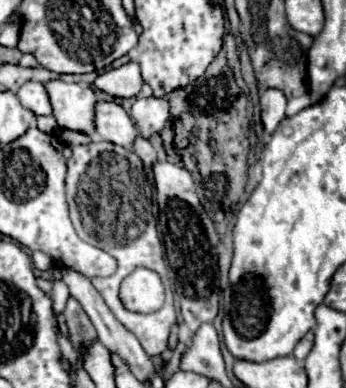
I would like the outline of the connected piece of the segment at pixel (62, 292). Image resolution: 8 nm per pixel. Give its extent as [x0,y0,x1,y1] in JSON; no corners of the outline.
[52,279,68,315]

